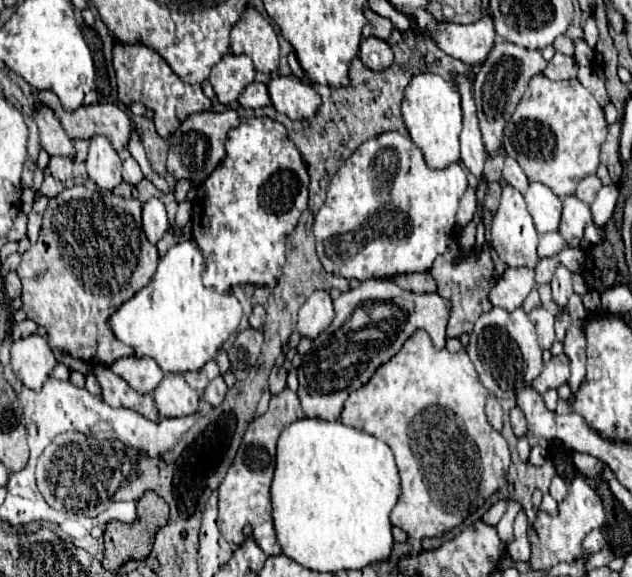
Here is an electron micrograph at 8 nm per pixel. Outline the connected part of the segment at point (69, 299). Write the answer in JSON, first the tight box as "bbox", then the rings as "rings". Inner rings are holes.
{"bbox":[17,186,161,366],"rings":[[[85,186],[67,188],[49,200],[39,240],[23,254],[17,274],[23,284],[23,310],[29,320],[47,330],[47,342],[51,348],[93,366],[111,366],[119,358],[135,354],[123,342],[115,340],[107,320],[115,314],[115,308],[121,308],[121,304],[131,300],[135,292],[151,282],[151,276],[155,276],[155,268],[161,260],[157,246],[147,240],[141,228],[141,208],[143,204],[137,198],[121,198],[99,190],[91,192]]]}

